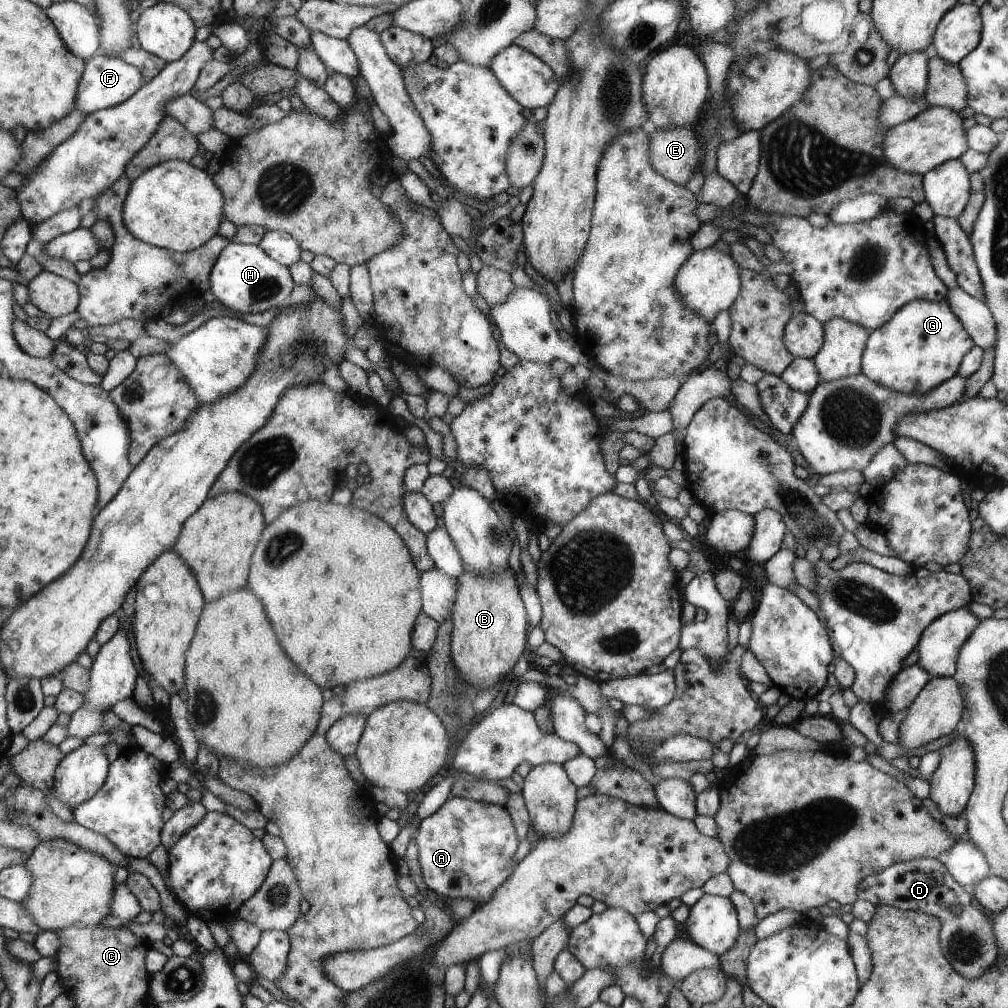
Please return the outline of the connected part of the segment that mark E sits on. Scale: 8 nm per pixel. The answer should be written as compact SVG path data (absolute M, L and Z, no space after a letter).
M648 127L650 160L652 167L665 180L686 186L697 169L699 142L687 128L670 128L664 131Z

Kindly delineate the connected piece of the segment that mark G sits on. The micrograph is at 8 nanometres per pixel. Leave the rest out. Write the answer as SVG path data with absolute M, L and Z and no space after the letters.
M912 300L887 323L869 332L860 358L860 372L869 380L894 391L924 393L959 373L961 358L974 342L945 300Z

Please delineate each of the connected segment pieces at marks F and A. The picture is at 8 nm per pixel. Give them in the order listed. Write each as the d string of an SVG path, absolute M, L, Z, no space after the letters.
M96 54L88 60L88 66L80 82L77 104L88 115L121 104L142 85L140 83L142 80L145 79L141 76L139 70L135 66L127 64L121 57Z
M451 796L433 814L420 820L414 841L418 848L421 878L427 890L448 899L477 900L477 904L488 901L492 892L512 874L514 865L511 859L518 844L511 818L504 806Z

